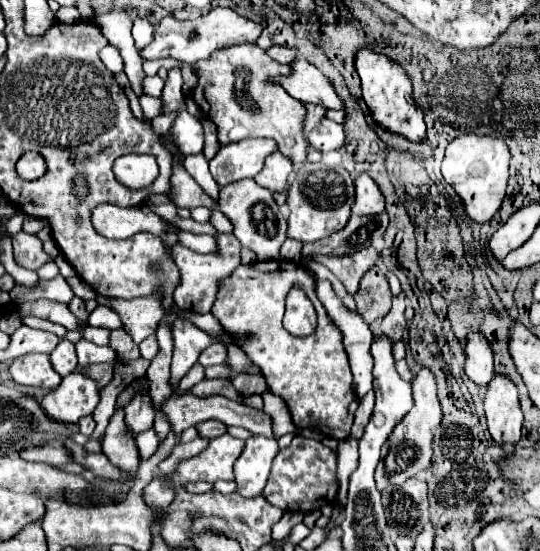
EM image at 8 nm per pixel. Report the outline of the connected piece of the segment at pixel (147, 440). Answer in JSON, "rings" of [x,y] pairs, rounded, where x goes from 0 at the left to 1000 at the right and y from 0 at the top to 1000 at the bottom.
{"rings":[[[285,779],[259,786],[259,789],[256,789],[256,797],[252,797],[252,808],[256,808],[259,837],[267,837],[267,833],[274,833],[278,826],[285,826],[285,822],[289,822],[289,815],[293,815],[293,793],[289,793]]]}

